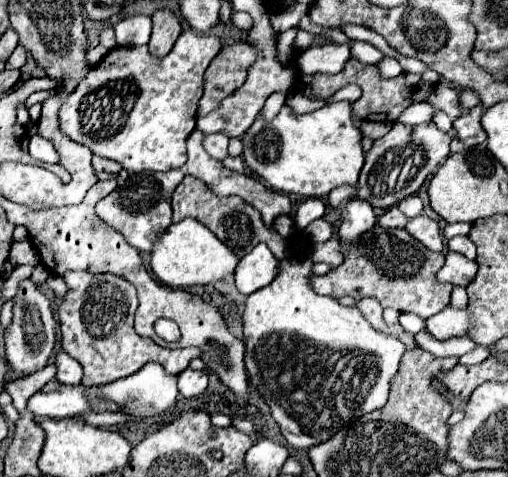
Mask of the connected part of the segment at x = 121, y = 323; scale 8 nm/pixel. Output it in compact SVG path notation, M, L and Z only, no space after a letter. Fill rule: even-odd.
M75 271L65 275L65 283L69 287L69 293L57 311L59 335L61 335L63 351L83 365L83 371L85 371L83 385L103 385L103 383L111 383L115 379L127 377L135 373L139 367L143 367L147 361L161 363L167 369L167 373L181 373L193 357L199 357L199 351L195 349L169 351L169 349L157 347L151 339L143 339L135 333L133 313L137 309L137 295L135 295L135 287L131 287L131 283L127 283L125 279L119 279L117 275L87 275L85 271Z

